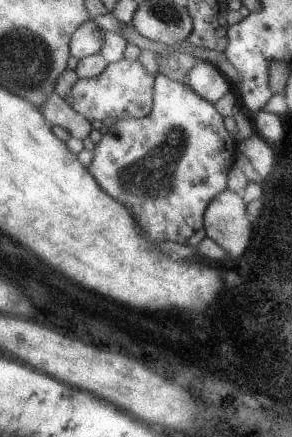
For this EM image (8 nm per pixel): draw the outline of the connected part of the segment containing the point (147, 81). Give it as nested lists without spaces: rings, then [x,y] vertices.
[[[125,58],[120,62],[111,63],[105,73],[98,78],[80,78],[66,100],[77,112],[91,121],[102,121],[109,117],[141,119],[153,113],[156,83],[157,76],[151,74],[140,59]]]

